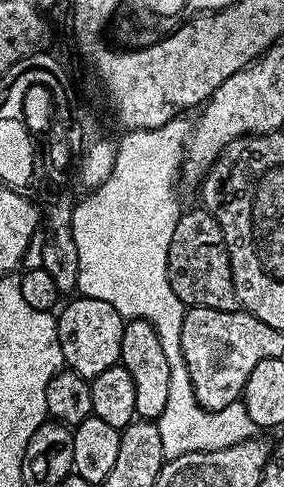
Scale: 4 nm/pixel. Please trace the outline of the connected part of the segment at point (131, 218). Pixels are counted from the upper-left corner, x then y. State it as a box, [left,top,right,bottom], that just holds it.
[72,116,258,459]

